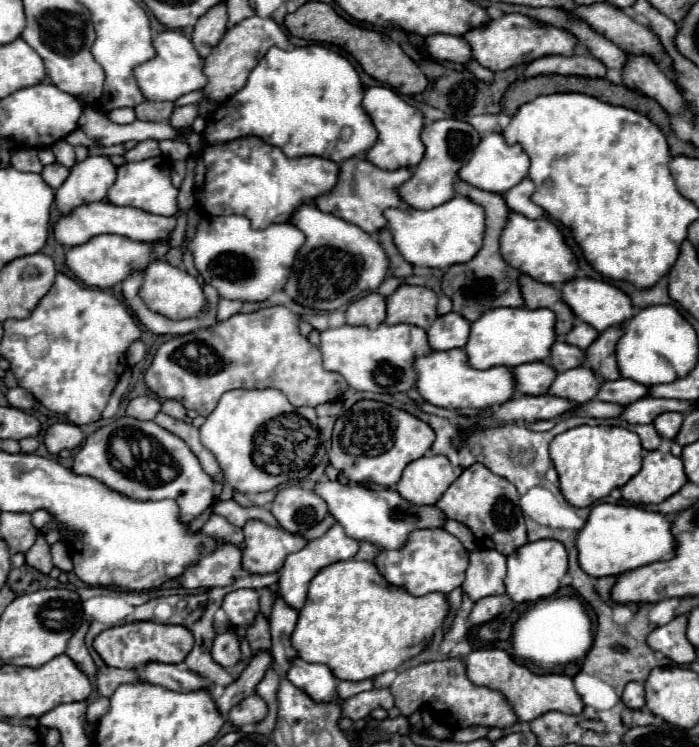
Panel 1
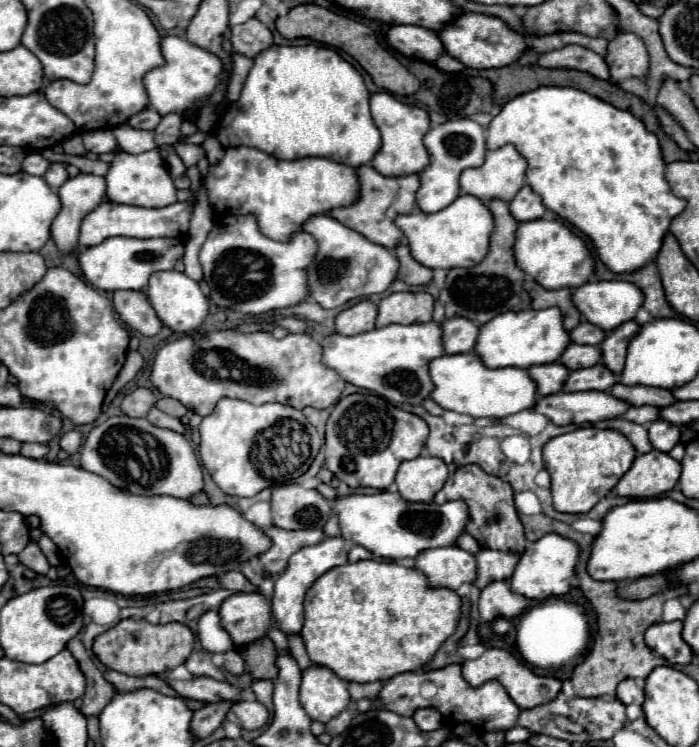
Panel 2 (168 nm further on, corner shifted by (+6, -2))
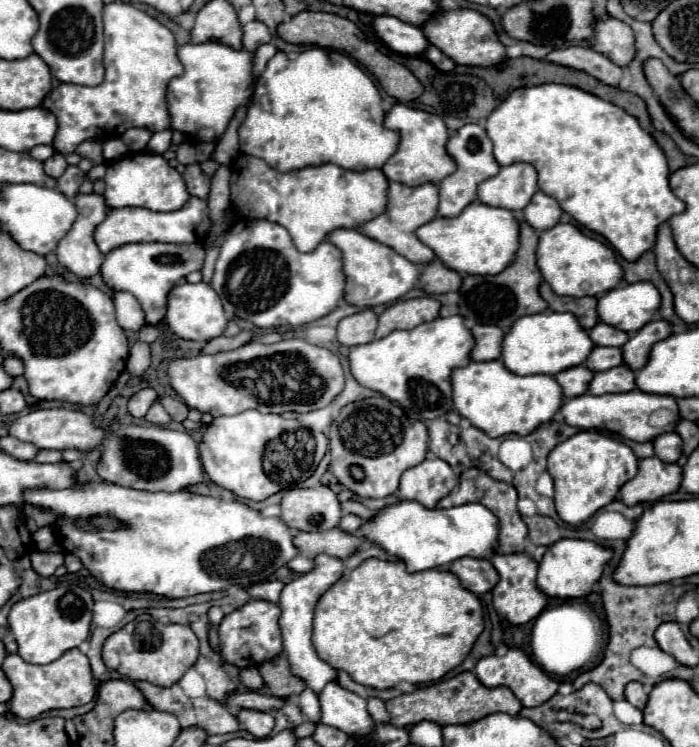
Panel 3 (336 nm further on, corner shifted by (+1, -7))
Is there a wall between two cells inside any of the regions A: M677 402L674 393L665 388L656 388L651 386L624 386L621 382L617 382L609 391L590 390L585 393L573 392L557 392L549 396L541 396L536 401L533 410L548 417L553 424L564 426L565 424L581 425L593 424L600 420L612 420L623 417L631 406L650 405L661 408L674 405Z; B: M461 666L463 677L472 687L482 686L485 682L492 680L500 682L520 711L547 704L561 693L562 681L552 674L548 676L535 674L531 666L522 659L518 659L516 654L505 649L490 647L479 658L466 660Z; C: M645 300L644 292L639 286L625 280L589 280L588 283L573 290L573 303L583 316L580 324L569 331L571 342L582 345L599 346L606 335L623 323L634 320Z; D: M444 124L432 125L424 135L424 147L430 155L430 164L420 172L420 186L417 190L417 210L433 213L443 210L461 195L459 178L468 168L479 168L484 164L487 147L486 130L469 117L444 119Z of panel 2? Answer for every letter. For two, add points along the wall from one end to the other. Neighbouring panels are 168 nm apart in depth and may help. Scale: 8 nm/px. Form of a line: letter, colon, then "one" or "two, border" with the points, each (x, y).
A: two, border (608, 391), (618, 398), (625, 399), (631, 405)
B: one
C: two, border (583, 319), (601, 327), (607, 332)
D: one

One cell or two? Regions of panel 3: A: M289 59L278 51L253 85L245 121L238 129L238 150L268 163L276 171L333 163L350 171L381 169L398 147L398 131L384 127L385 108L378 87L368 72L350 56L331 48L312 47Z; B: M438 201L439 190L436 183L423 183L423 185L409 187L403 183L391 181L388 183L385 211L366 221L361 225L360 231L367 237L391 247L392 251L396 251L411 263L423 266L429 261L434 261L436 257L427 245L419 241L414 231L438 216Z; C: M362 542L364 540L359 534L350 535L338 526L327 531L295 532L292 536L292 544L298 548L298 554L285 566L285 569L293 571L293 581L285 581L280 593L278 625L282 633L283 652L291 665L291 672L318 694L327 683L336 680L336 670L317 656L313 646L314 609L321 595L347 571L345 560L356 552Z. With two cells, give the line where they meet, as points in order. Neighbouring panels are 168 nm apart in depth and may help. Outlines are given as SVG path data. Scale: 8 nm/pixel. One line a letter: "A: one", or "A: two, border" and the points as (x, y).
A: one
B: one
C: two, border (344, 560), (320, 553), (313, 559), (311, 568), (304, 573), (293, 575)

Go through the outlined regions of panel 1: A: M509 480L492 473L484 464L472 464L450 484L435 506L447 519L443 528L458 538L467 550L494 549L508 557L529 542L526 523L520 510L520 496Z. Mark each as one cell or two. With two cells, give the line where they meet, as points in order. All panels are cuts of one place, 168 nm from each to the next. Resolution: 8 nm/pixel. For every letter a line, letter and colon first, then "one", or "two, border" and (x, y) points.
A: two, border (447, 518), (450, 517), (463, 523), (471, 532), (474, 542), (478, 547)

